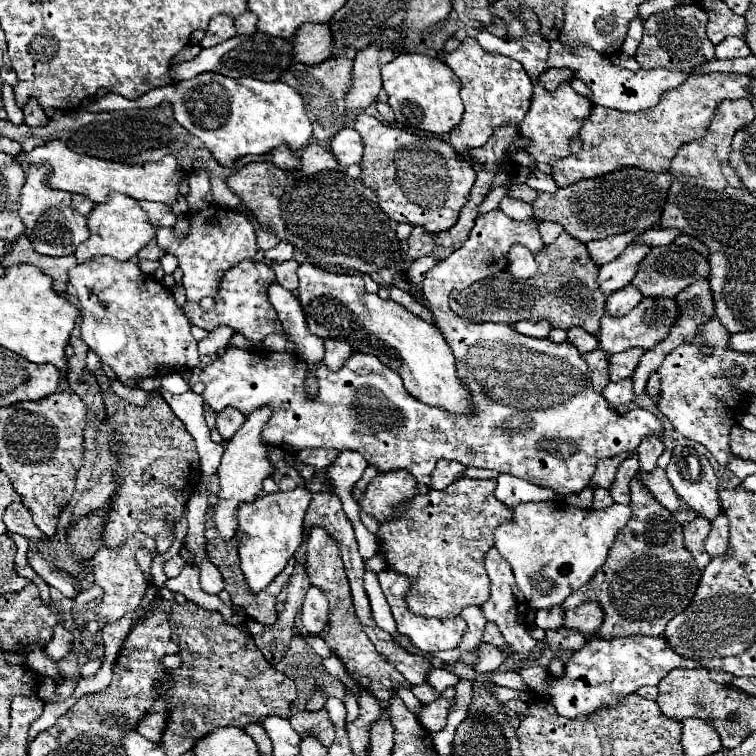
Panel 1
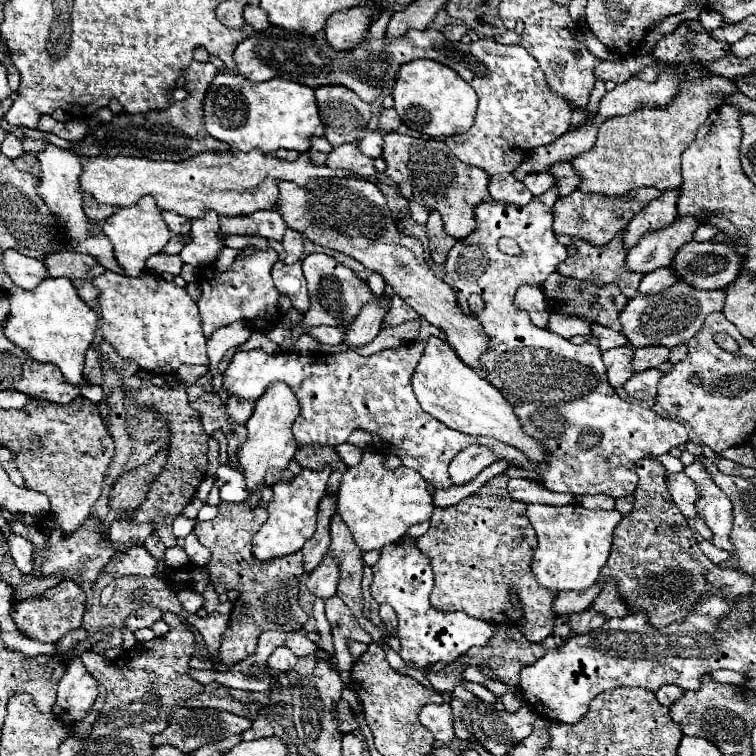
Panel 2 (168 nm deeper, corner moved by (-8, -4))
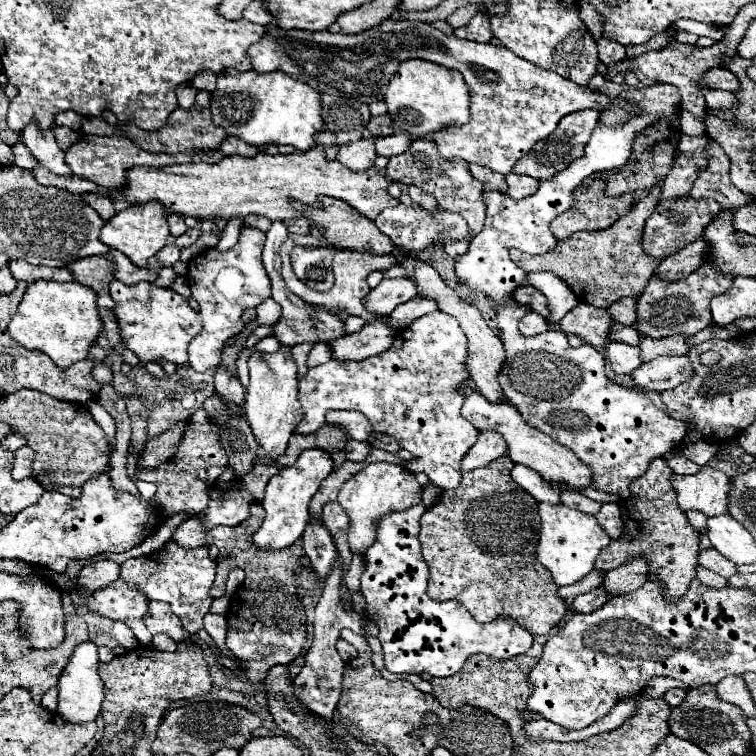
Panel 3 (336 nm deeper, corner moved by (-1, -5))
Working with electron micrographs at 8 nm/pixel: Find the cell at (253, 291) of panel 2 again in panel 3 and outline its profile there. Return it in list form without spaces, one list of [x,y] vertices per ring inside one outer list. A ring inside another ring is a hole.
[[[243,225],[241,237],[233,249],[229,251],[207,249],[189,261],[187,283],[193,291],[193,299],[201,307],[199,313],[203,317],[203,329],[189,345],[189,363],[195,371],[203,373],[219,365],[225,341],[237,337],[245,327],[245,323],[241,321],[243,311],[257,307],[267,297],[271,297],[271,281],[261,261],[263,243],[265,243],[263,231]]]

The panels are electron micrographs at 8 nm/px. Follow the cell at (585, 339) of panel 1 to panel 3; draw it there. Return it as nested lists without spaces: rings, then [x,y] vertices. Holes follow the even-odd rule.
[[[615,323],[615,327],[611,327],[609,339],[623,341],[623,343],[629,343],[629,345],[639,345],[643,335],[639,335],[639,331],[635,331],[635,327],[625,327],[625,325]]]

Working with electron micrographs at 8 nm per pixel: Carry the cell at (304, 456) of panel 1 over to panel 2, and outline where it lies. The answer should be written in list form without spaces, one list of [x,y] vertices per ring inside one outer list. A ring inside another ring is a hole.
[[[340,444],[340,446],[336,446],[334,448],[336,452],[338,452],[338,456],[340,456],[340,460],[350,468],[350,466],[356,466],[358,462],[360,462],[360,456],[362,456],[362,452],[358,450],[358,448],[354,448],[352,444]]]

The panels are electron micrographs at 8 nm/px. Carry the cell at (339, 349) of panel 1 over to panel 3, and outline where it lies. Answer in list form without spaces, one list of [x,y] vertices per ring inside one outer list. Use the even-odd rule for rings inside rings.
[[[407,277],[383,279],[365,297],[365,309],[371,311],[371,313],[379,313],[379,315],[385,313],[385,315],[389,315],[397,305],[407,303],[415,295],[417,295],[417,285],[411,279],[407,279]]]

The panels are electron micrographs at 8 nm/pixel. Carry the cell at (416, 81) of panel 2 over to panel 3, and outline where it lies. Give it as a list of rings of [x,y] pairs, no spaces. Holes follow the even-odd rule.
[[[407,59],[399,65],[399,71],[387,85],[385,103],[393,125],[413,137],[425,137],[443,127],[463,125],[469,121],[469,85],[463,75],[423,59]]]

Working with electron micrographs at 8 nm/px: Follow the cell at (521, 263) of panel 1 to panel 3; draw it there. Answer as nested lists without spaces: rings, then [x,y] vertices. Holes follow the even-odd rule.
[[[529,311],[525,317],[519,321],[519,333],[525,337],[533,337],[537,333],[545,333],[549,329],[549,323],[535,311]]]

